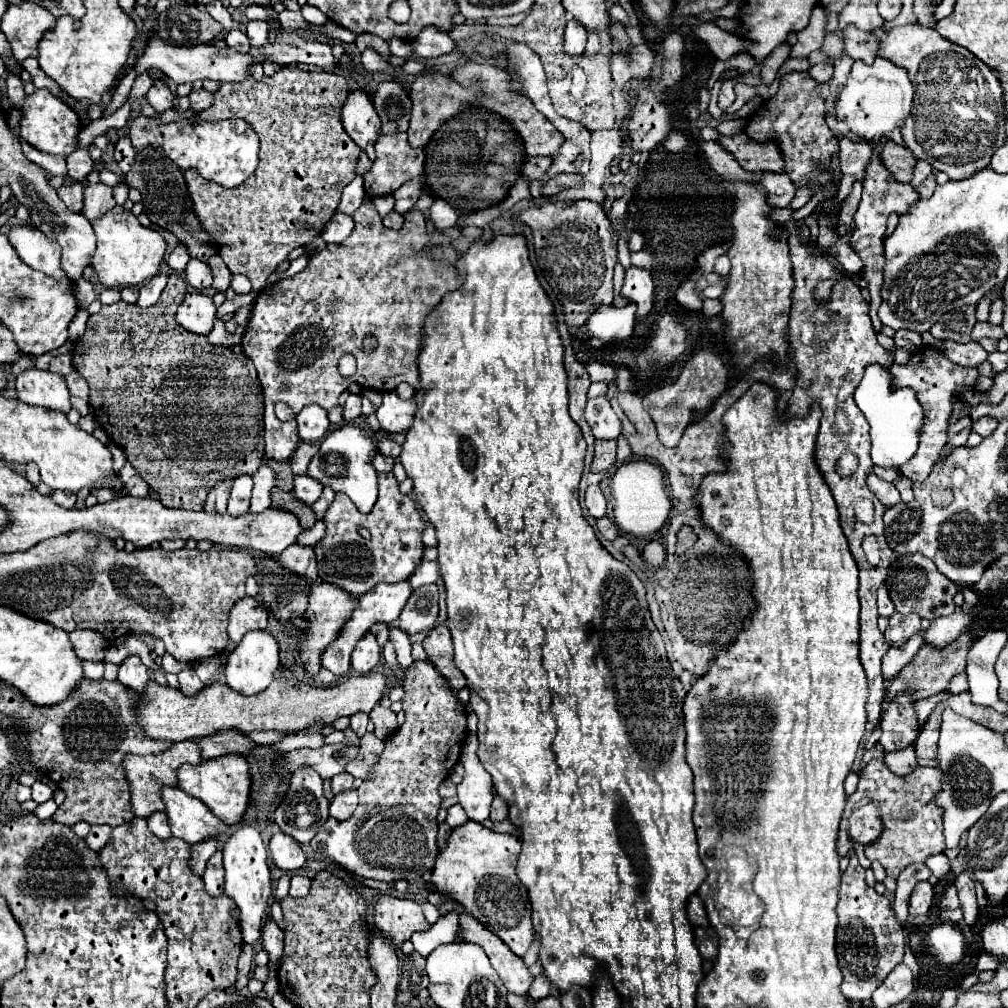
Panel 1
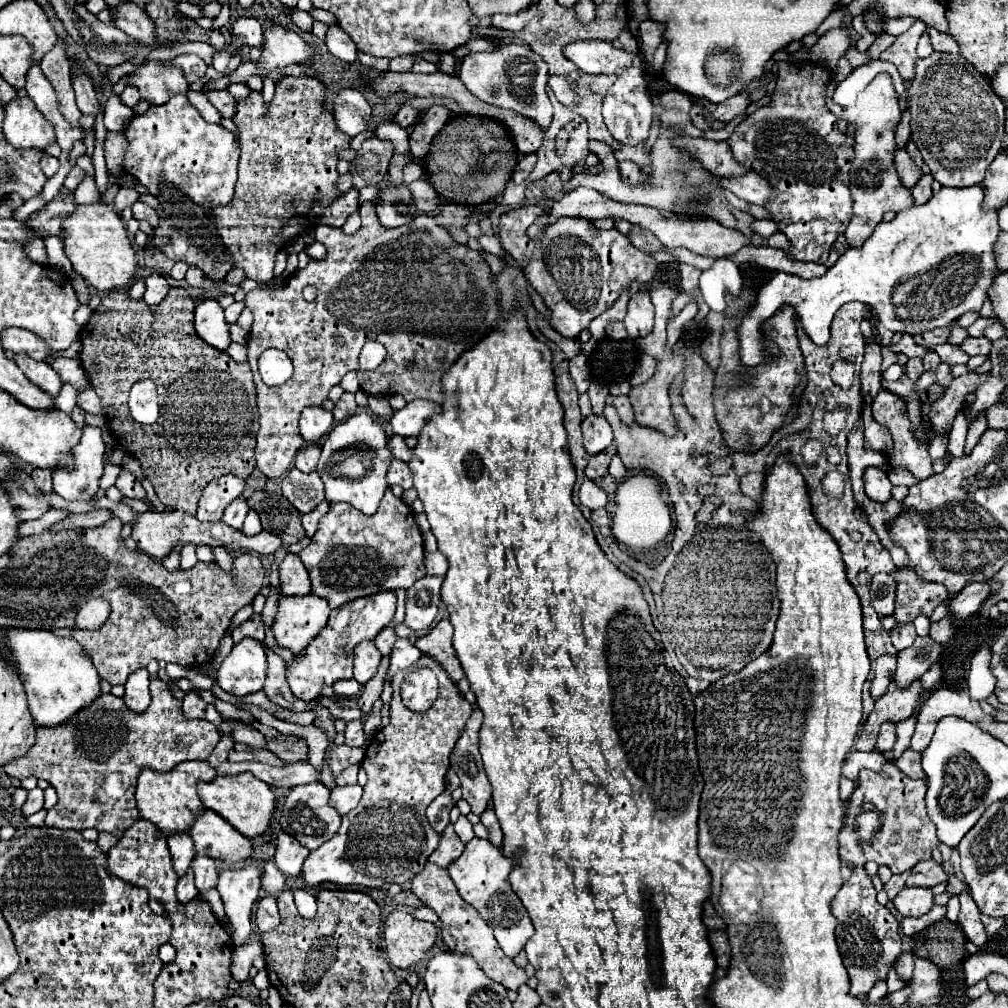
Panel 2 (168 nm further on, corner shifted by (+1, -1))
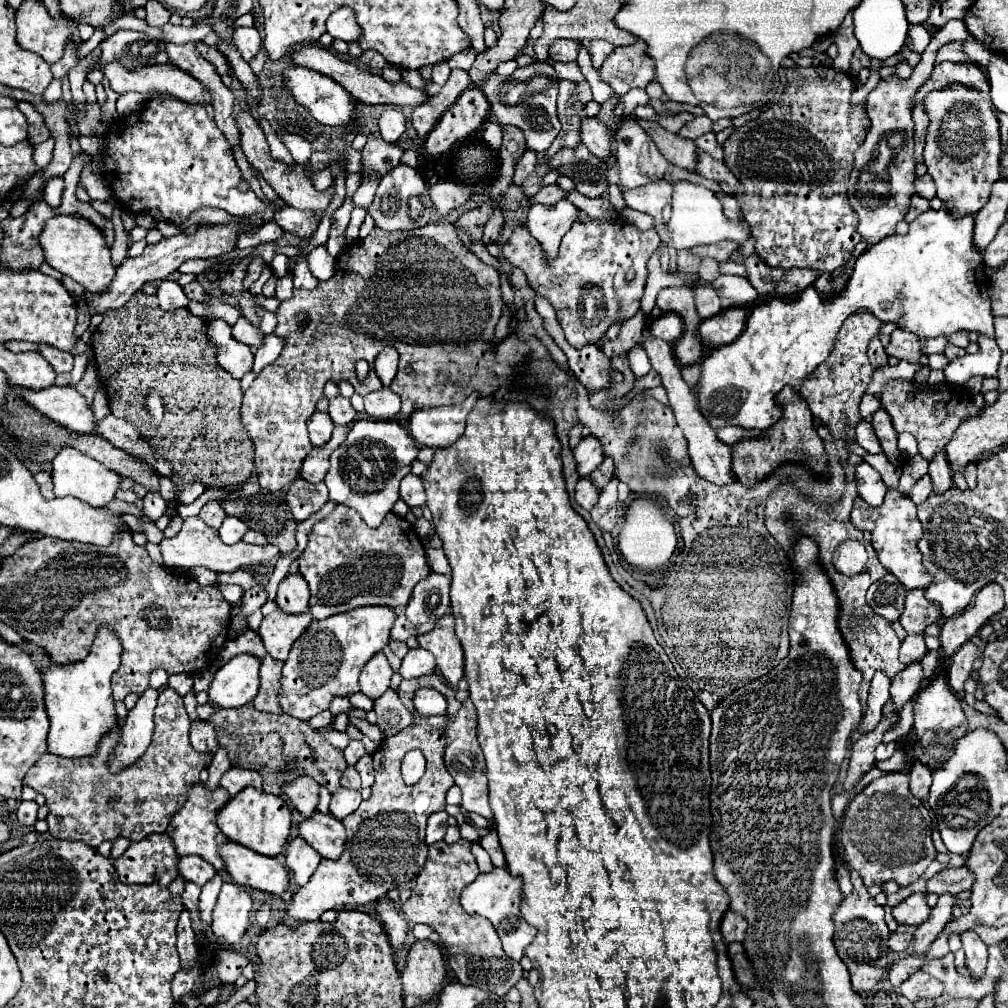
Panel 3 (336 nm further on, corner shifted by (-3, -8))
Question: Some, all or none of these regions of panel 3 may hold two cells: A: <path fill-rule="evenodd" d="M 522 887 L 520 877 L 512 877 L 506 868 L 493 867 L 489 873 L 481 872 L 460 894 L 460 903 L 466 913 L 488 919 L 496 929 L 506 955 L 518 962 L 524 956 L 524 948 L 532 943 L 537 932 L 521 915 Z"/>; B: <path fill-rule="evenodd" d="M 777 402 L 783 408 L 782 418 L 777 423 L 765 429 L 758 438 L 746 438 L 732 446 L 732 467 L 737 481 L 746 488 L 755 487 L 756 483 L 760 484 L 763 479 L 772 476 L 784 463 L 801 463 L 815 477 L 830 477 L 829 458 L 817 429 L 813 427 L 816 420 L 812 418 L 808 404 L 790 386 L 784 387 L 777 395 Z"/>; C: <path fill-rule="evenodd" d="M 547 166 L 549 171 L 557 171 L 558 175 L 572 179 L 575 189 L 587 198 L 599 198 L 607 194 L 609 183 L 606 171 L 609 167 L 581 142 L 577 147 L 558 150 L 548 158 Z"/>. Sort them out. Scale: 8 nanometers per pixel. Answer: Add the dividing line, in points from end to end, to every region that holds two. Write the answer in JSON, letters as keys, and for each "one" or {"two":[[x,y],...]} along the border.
{"A":"one","B":"one","C":"one"}

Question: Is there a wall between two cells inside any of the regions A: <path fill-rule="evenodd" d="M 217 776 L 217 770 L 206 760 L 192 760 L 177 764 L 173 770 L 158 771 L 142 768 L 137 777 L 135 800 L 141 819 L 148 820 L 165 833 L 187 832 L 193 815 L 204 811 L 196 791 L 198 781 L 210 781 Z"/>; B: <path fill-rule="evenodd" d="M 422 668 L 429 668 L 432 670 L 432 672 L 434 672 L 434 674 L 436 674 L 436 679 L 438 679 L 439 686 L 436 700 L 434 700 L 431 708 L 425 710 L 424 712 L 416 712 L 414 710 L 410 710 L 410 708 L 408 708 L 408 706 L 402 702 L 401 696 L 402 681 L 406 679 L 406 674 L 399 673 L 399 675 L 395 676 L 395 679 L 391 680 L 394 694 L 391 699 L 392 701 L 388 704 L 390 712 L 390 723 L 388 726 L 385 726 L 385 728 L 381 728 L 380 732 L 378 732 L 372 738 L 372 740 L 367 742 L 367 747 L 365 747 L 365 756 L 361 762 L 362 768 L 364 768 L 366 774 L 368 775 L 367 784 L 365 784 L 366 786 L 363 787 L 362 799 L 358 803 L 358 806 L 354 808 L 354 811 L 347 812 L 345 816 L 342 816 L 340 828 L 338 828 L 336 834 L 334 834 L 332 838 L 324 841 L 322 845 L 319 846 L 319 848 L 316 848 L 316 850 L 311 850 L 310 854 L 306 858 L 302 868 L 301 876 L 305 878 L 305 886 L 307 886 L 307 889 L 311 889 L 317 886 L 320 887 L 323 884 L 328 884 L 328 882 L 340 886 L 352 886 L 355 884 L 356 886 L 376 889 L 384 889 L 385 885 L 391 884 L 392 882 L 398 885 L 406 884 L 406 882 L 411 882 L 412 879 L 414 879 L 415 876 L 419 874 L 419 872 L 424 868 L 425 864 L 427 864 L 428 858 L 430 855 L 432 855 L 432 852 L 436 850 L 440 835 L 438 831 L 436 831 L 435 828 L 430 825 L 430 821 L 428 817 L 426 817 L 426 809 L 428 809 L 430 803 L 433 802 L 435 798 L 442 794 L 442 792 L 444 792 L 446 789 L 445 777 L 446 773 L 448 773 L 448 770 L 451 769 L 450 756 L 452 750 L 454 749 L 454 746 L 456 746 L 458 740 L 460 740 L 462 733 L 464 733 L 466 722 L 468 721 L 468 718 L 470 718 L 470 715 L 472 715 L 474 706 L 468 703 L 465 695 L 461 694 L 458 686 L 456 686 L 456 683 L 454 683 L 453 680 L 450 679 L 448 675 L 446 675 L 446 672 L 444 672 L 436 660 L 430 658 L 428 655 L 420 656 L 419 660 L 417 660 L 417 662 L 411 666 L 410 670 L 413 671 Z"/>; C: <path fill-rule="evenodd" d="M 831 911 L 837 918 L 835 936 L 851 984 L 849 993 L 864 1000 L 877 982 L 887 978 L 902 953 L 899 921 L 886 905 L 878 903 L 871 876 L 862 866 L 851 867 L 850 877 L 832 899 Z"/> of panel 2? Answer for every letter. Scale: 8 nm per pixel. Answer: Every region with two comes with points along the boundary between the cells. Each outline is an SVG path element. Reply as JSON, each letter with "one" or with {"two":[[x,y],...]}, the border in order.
{"A":"one","B":"one","C":"one"}

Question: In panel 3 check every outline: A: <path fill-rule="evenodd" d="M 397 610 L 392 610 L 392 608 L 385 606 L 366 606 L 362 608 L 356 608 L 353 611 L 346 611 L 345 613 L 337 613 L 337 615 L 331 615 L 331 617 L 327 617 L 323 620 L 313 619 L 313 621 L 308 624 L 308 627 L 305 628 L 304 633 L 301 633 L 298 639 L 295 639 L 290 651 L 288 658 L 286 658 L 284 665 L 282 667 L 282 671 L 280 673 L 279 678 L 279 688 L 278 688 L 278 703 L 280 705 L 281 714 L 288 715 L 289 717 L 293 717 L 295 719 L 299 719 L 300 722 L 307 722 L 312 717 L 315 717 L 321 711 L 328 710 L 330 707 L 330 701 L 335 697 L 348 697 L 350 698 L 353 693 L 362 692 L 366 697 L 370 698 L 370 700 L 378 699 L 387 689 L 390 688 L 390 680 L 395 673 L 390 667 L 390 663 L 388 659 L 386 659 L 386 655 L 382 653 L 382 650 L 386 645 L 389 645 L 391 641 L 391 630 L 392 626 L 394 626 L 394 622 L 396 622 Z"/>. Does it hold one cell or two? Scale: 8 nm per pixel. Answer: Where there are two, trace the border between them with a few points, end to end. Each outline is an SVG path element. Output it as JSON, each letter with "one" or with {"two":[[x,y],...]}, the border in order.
{"A":{"two":[[381,651],[376,652],[361,669],[358,675],[360,691]]}}

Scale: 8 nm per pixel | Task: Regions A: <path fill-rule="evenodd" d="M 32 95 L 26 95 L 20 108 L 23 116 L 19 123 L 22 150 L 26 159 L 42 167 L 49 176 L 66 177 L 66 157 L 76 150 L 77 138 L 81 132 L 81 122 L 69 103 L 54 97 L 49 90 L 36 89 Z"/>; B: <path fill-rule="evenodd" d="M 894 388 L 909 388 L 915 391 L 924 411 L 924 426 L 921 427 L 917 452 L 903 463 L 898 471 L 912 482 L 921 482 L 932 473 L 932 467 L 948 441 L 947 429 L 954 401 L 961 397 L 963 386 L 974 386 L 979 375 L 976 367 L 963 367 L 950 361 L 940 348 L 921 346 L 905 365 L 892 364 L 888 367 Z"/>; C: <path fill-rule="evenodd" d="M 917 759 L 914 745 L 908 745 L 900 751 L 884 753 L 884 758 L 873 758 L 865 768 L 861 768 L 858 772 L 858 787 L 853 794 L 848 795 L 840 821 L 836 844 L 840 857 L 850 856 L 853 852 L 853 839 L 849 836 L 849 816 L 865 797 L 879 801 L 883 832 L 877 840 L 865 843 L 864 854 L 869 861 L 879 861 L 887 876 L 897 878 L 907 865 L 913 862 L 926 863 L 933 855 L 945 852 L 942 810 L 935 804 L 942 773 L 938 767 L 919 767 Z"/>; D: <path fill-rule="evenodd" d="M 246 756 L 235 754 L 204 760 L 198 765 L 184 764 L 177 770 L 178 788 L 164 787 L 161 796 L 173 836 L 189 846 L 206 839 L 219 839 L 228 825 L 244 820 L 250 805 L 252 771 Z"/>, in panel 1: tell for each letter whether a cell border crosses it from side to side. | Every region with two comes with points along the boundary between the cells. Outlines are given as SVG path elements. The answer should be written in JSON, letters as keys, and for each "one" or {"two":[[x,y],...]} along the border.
{"A":{"two":[[23,141],[38,150],[43,150],[46,153],[60,154],[65,157]]},"B":"one","C":{"two":[[884,758],[885,765],[900,776],[910,773],[918,766]]},"D":{"two":[[178,788],[180,787],[185,792],[198,798],[227,825]]}}

